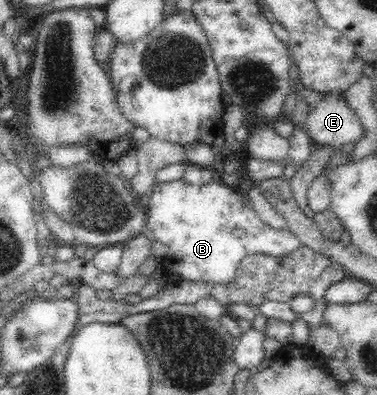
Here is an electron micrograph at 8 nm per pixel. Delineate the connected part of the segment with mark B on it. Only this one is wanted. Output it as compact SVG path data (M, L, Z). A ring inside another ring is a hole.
M184 178L169 183L157 182L149 201L144 234L167 245L169 258L159 266L179 280L229 283L245 258L257 254L280 258L301 245L291 230L275 230L263 223L251 205L244 203L241 194L221 180L197 186Z

